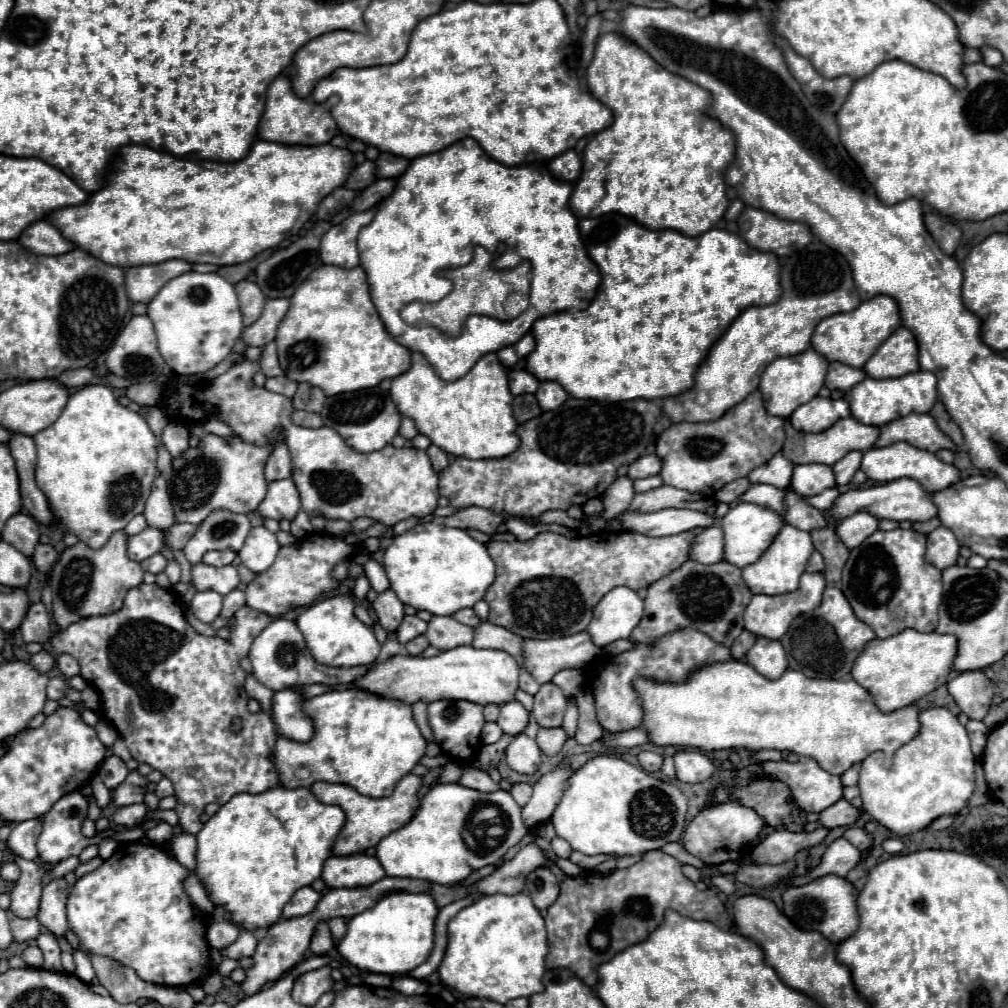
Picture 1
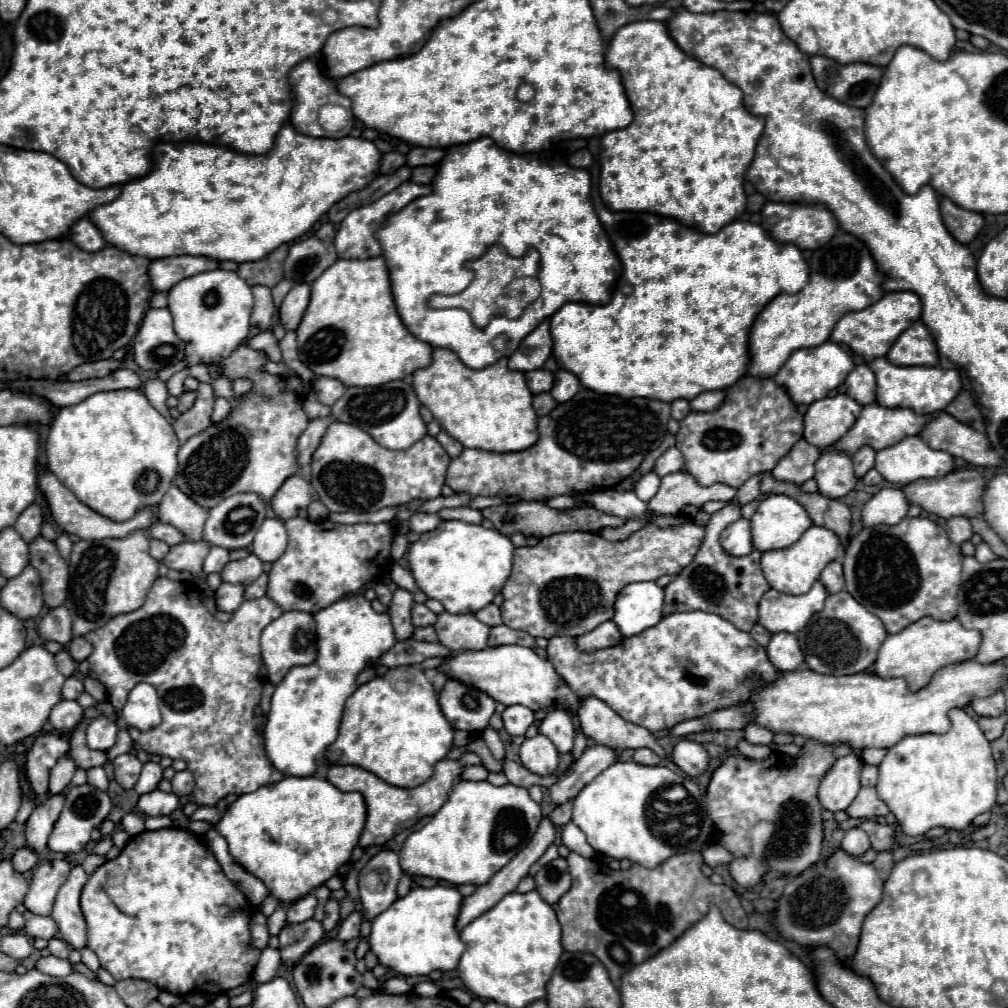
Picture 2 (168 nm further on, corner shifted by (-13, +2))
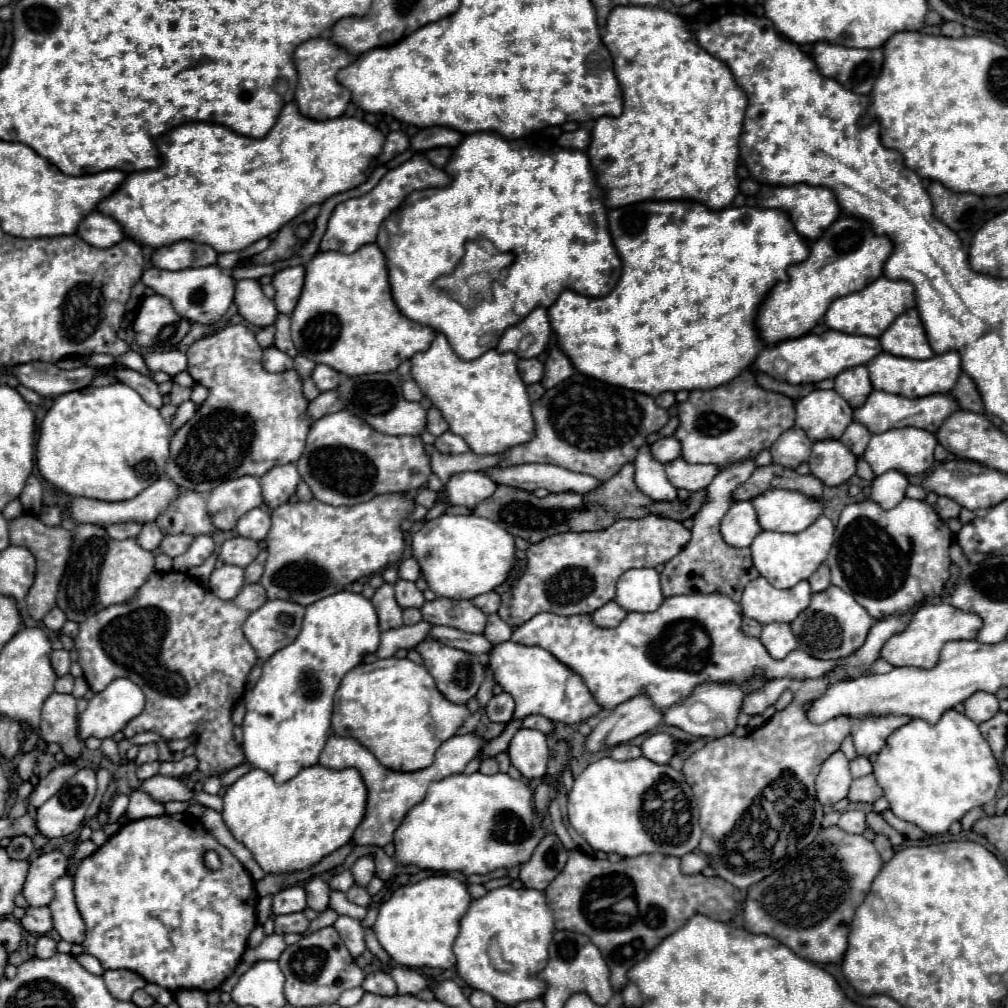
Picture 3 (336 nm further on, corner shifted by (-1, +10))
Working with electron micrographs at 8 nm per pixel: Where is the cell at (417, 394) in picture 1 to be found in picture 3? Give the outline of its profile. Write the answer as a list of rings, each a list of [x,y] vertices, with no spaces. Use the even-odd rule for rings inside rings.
[[[438,333],[430,349],[412,357],[412,379],[430,397],[432,405],[442,411],[450,431],[460,435],[472,453],[498,455],[534,437],[530,399],[516,363],[516,353],[498,353],[496,349],[486,351],[478,359],[464,361],[454,353],[446,335]]]

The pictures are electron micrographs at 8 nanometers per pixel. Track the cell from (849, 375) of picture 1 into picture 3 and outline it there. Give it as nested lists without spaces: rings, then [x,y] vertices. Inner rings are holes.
[[[864,365],[846,369],[844,373],[840,373],[834,379],[834,391],[844,401],[848,401],[848,405],[852,409],[862,407],[864,401],[868,399],[868,395],[874,391],[872,389],[872,383],[870,383],[870,377],[868,377],[868,369]]]

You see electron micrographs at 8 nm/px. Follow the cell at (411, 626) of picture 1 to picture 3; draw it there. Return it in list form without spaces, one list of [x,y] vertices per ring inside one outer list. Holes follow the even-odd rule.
[[[398,579],[394,587],[396,587],[396,601],[398,601],[398,605],[402,609],[406,609],[406,607],[422,607],[424,605],[424,595],[416,587],[414,581]]]

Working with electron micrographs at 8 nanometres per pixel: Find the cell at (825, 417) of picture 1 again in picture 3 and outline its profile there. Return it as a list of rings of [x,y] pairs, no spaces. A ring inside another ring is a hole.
[[[812,391],[796,401],[796,427],[804,429],[812,441],[840,439],[844,429],[852,423],[852,409],[834,391]]]

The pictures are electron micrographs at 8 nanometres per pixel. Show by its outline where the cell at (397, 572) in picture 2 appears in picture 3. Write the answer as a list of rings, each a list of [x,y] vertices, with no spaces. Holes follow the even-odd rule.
[[[414,557],[402,561],[400,567],[398,567],[398,571],[400,571],[400,579],[406,579],[406,581],[418,581],[422,577],[420,565],[418,565],[418,561]]]

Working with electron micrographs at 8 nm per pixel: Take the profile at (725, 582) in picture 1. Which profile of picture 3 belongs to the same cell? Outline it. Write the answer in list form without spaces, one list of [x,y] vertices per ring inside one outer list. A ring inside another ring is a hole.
[[[754,457],[742,459],[732,463],[730,467],[724,467],[714,481],[706,487],[706,505],[702,505],[698,517],[694,517],[694,527],[692,527],[692,539],[688,545],[666,563],[664,571],[660,573],[662,581],[662,593],[664,597],[674,597],[674,595],[692,595],[692,593],[722,593],[728,595],[734,601],[740,601],[742,591],[746,583],[756,579],[760,573],[752,565],[750,549],[736,549],[730,547],[722,535],[720,535],[720,521],[726,515],[726,509],[732,505],[730,503],[730,493],[742,485],[752,471],[756,469]]]

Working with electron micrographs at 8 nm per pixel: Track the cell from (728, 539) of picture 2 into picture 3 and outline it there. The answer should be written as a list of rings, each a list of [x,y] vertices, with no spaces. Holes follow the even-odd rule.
[[[736,501],[728,509],[720,525],[722,537],[732,547],[750,547],[754,537],[762,531],[752,501]]]

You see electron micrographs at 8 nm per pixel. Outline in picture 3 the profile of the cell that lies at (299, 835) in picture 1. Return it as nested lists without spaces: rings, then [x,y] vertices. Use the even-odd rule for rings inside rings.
[[[312,765],[286,783],[276,783],[266,771],[252,769],[224,795],[224,823],[244,843],[266,873],[302,871],[346,845],[366,813],[368,789],[354,767],[330,769]]]

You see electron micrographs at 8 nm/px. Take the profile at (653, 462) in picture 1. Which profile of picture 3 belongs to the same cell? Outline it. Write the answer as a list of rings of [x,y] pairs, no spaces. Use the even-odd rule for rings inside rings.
[[[660,437],[652,443],[652,455],[660,463],[668,463],[680,457],[680,441],[676,437]]]

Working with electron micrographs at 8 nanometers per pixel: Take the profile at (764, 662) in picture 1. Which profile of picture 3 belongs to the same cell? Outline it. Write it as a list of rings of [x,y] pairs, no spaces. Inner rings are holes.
[[[768,623],[762,627],[760,635],[762,645],[774,659],[784,659],[790,651],[796,649],[798,641],[788,623]]]

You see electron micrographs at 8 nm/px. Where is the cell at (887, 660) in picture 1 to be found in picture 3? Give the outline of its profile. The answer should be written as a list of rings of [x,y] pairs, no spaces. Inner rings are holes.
[[[946,601],[928,603],[928,605],[922,605],[916,611],[916,615],[912,617],[912,623],[908,625],[906,631],[902,631],[902,633],[898,633],[898,635],[894,635],[892,639],[886,641],[886,645],[882,649],[882,657],[896,667],[914,665],[914,667],[920,667],[920,669],[932,669],[938,663],[940,651],[942,651],[946,641],[976,639],[980,629],[982,629],[982,619],[976,613],[960,611]]]

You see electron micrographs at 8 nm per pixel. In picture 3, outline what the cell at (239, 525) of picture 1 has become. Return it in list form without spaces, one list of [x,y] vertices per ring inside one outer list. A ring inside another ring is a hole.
[[[250,475],[224,481],[210,491],[206,503],[210,515],[214,517],[214,525],[218,525],[220,531],[228,531],[236,525],[242,513],[248,513],[250,509],[262,505],[260,483],[256,477]]]

